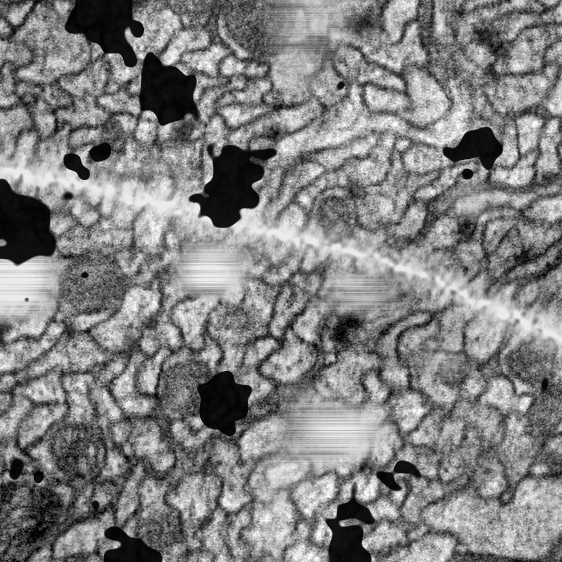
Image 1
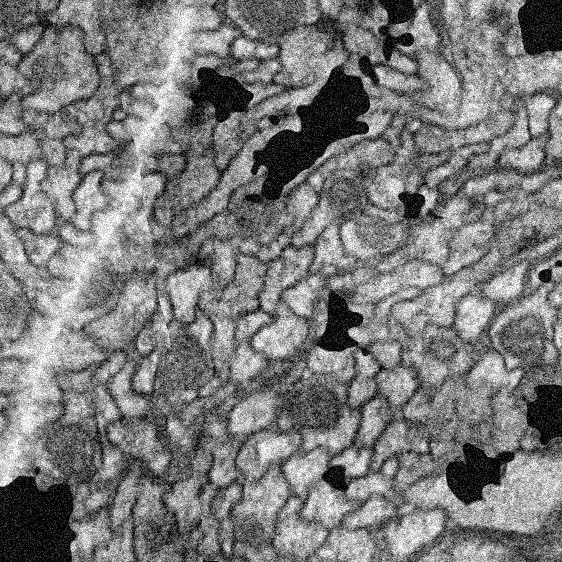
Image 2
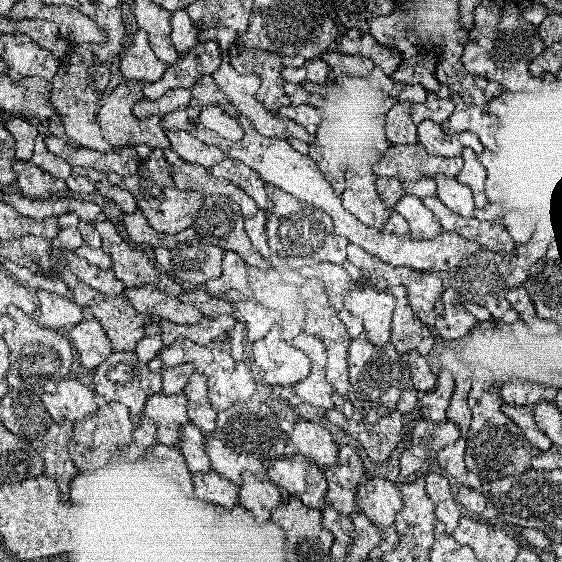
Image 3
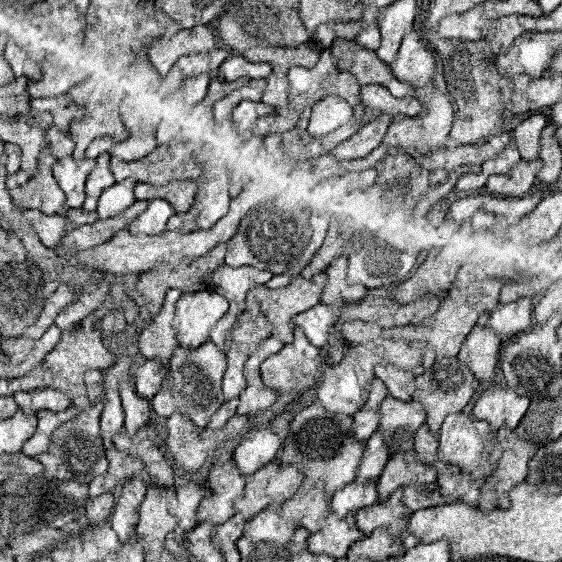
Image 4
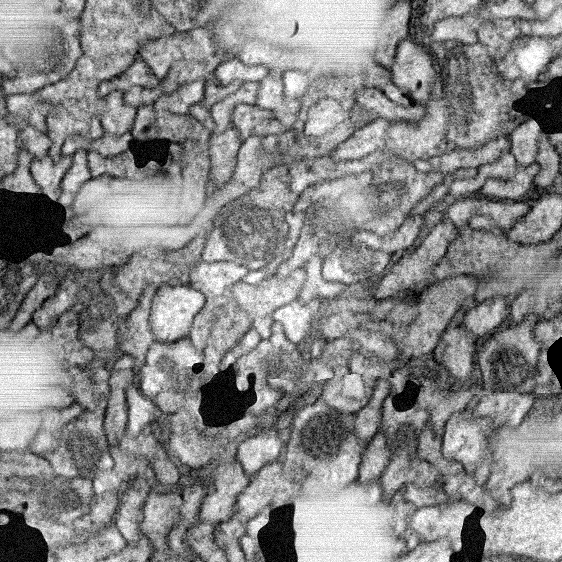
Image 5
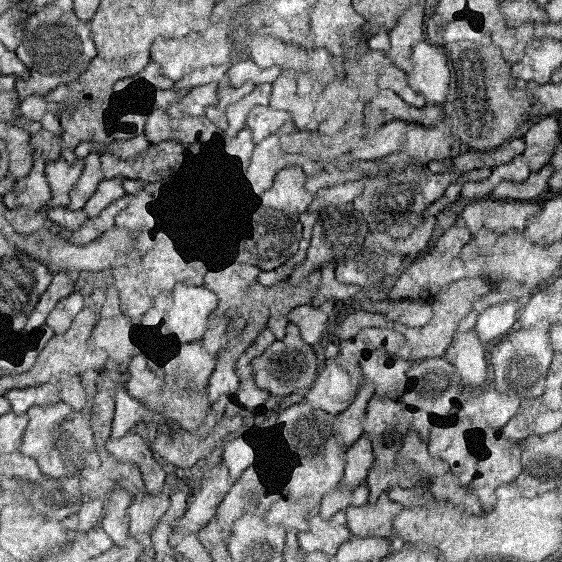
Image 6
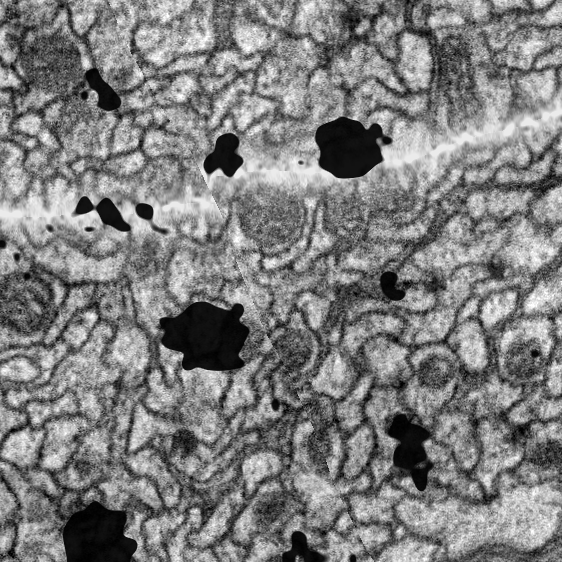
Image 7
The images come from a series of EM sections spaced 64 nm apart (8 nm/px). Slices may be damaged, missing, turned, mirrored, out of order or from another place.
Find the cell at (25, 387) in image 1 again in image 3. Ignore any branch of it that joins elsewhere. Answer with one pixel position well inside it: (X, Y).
(516, 392)

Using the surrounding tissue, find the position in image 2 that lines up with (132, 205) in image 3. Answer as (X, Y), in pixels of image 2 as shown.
(430, 182)

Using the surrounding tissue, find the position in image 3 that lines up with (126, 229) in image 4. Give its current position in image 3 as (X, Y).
(445, 225)

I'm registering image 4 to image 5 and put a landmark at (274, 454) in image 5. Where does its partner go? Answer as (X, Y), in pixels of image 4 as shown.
(270, 457)

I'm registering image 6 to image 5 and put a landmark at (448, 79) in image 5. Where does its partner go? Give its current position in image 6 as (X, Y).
(462, 80)

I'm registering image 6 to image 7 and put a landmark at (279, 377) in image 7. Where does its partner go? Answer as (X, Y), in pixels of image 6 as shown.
(263, 364)

